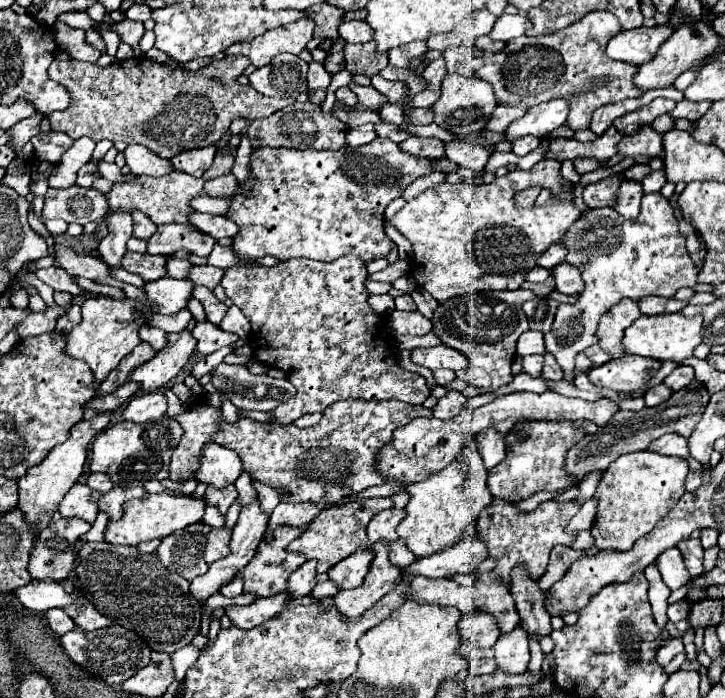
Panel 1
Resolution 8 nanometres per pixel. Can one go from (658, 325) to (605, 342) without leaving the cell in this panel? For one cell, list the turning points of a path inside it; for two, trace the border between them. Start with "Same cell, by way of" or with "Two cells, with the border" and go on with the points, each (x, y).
Two cells, with the border (626, 354), (625, 347), (622, 343), (625, 330), (629, 326), (631, 326), (631, 324), (633, 324), (635, 320), (638, 320), (642, 315)

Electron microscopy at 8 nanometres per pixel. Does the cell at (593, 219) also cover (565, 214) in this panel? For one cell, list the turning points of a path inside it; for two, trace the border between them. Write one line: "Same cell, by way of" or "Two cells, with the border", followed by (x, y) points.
Two cells, with the border (559, 242), (562, 238), (562, 233), (565, 233), (566, 229), (569, 229), (570, 225), (573, 224), (575, 220), (578, 220), (581, 217), (582, 213)

